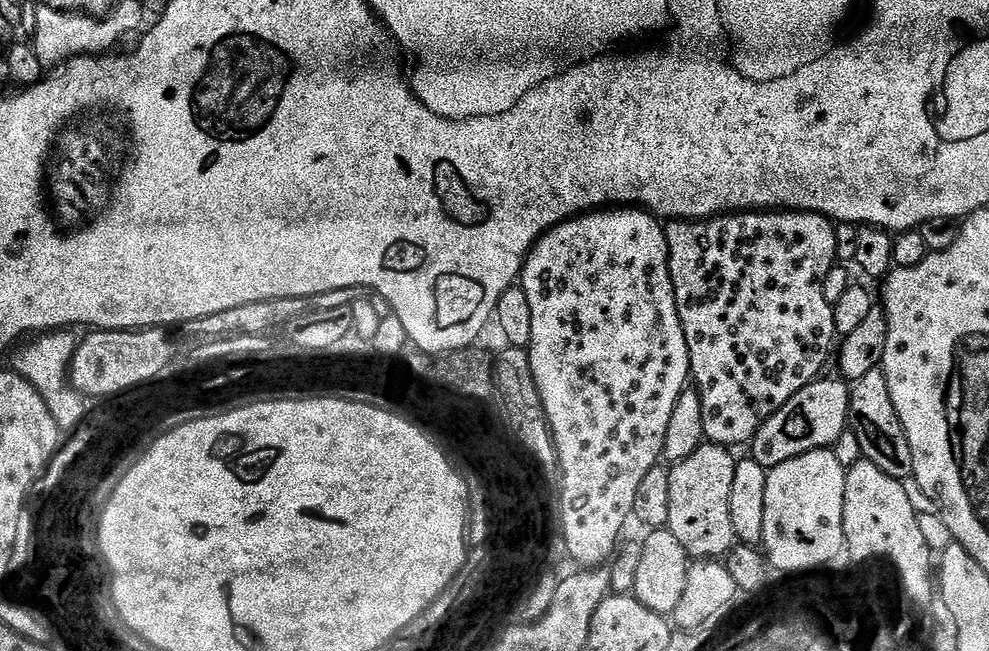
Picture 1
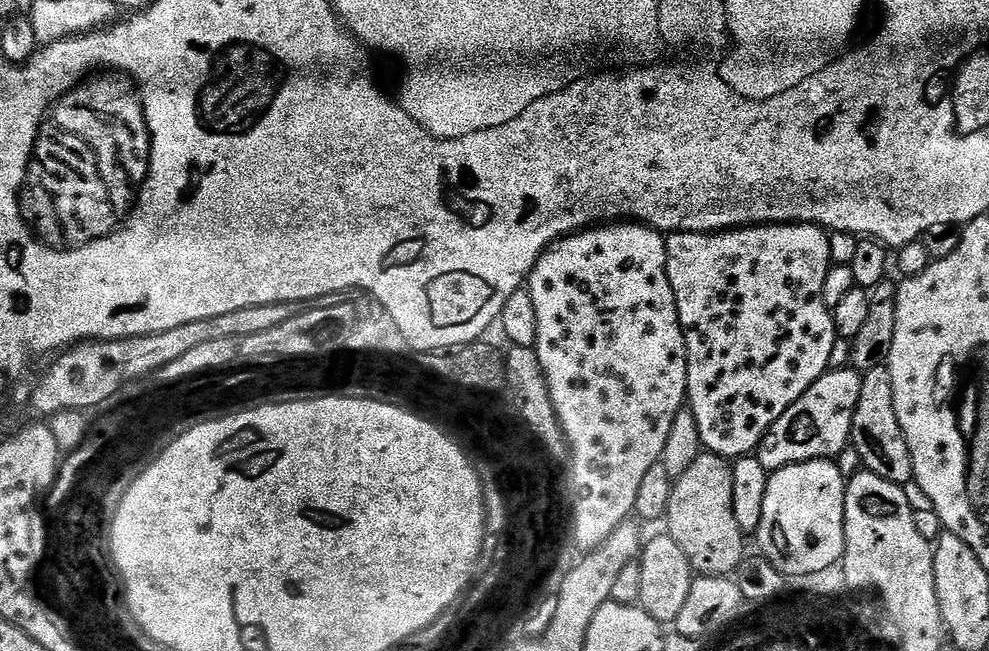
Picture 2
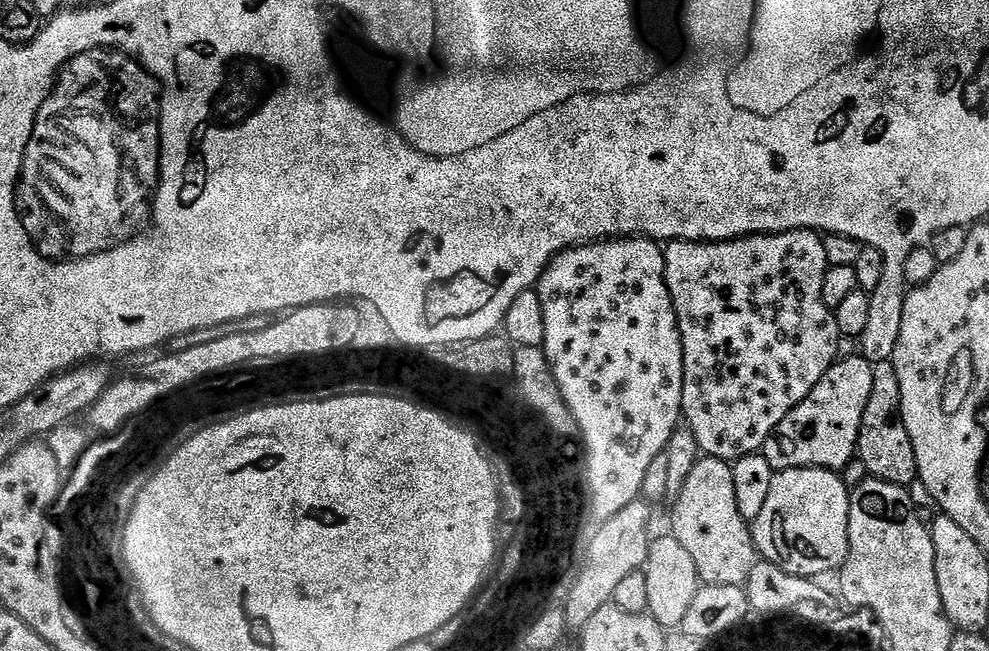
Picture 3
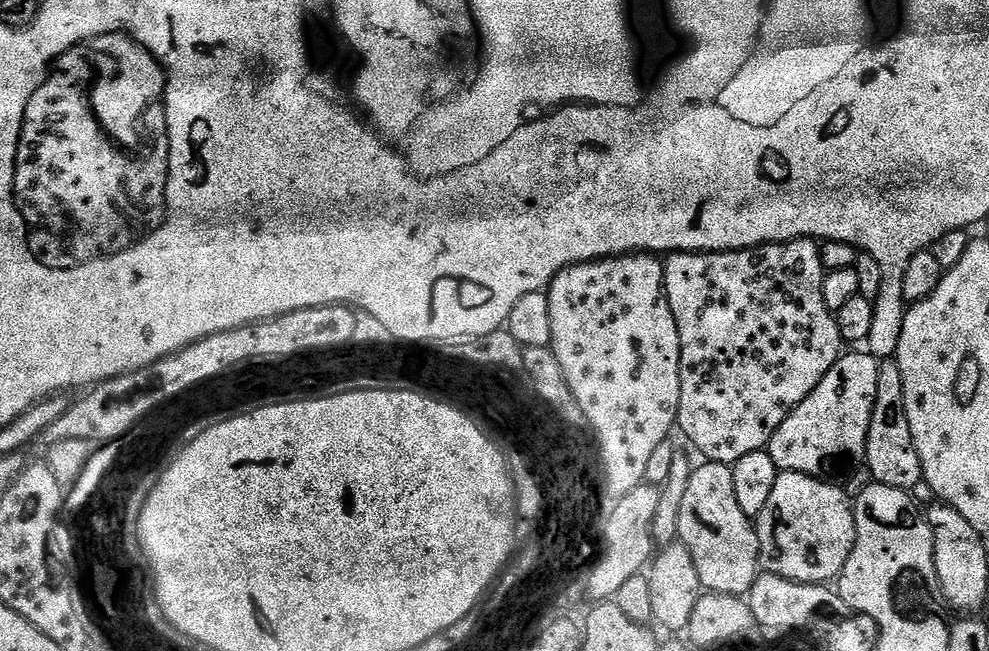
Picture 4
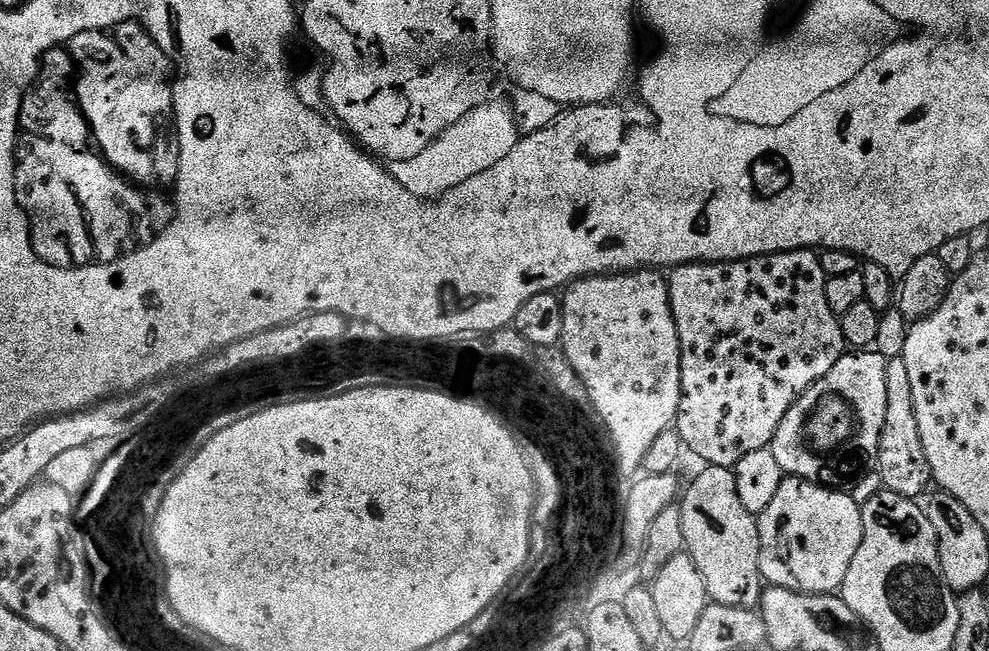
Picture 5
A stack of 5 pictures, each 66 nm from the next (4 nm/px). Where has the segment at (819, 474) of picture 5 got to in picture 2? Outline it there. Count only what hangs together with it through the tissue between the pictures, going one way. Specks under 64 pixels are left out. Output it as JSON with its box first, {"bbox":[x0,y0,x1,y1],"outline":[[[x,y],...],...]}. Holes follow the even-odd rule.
{"bbox":[754,366,863,474],"outline":[[[851,366],[833,367],[824,373],[762,438],[754,455],[762,462],[769,474],[791,464],[801,464],[807,460],[831,460],[849,447],[852,439],[854,412],[858,406],[858,396],[862,394],[863,375]]]}

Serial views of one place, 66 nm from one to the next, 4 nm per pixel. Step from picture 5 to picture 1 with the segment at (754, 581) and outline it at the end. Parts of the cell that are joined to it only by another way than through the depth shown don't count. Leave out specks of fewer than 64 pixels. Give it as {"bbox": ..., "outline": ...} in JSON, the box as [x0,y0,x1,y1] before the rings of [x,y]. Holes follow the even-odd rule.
{"bbox":[667,444,738,558],"outline":[[[723,444],[700,445],[690,458],[677,460],[670,468],[670,518],[667,531],[682,542],[684,549],[692,558],[724,558],[738,543],[734,522],[730,518],[730,489],[734,487],[734,470],[737,457],[733,455]]]}

